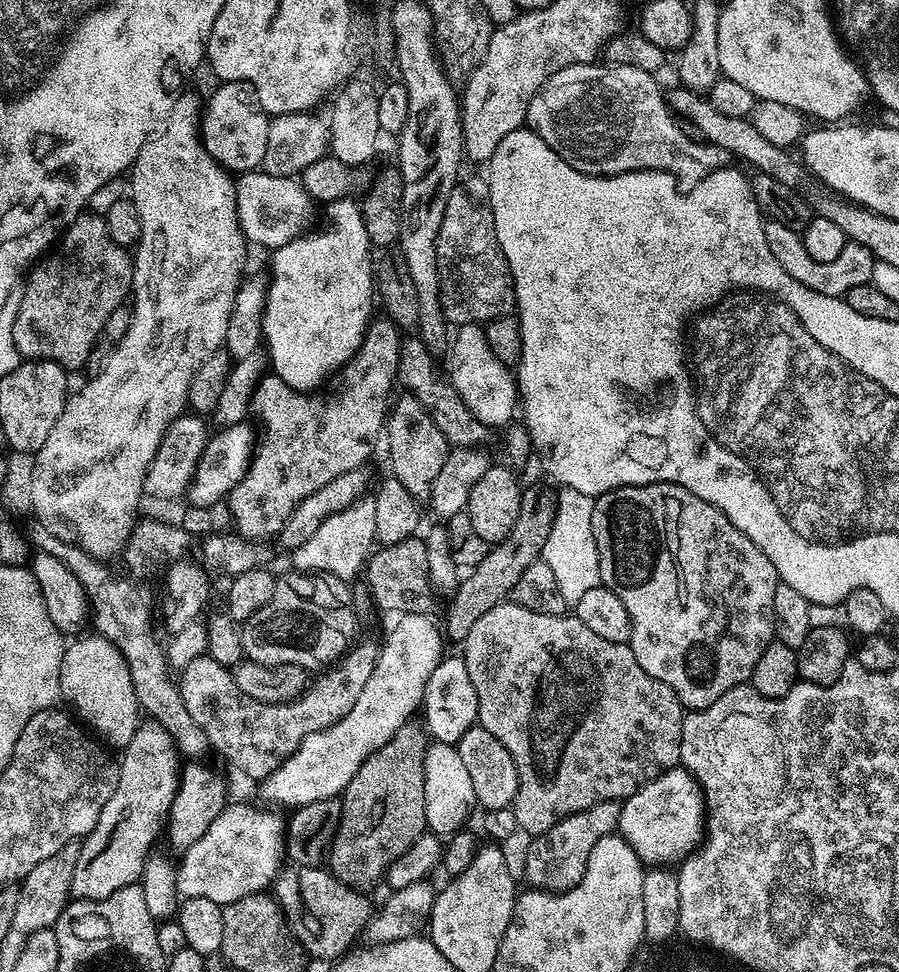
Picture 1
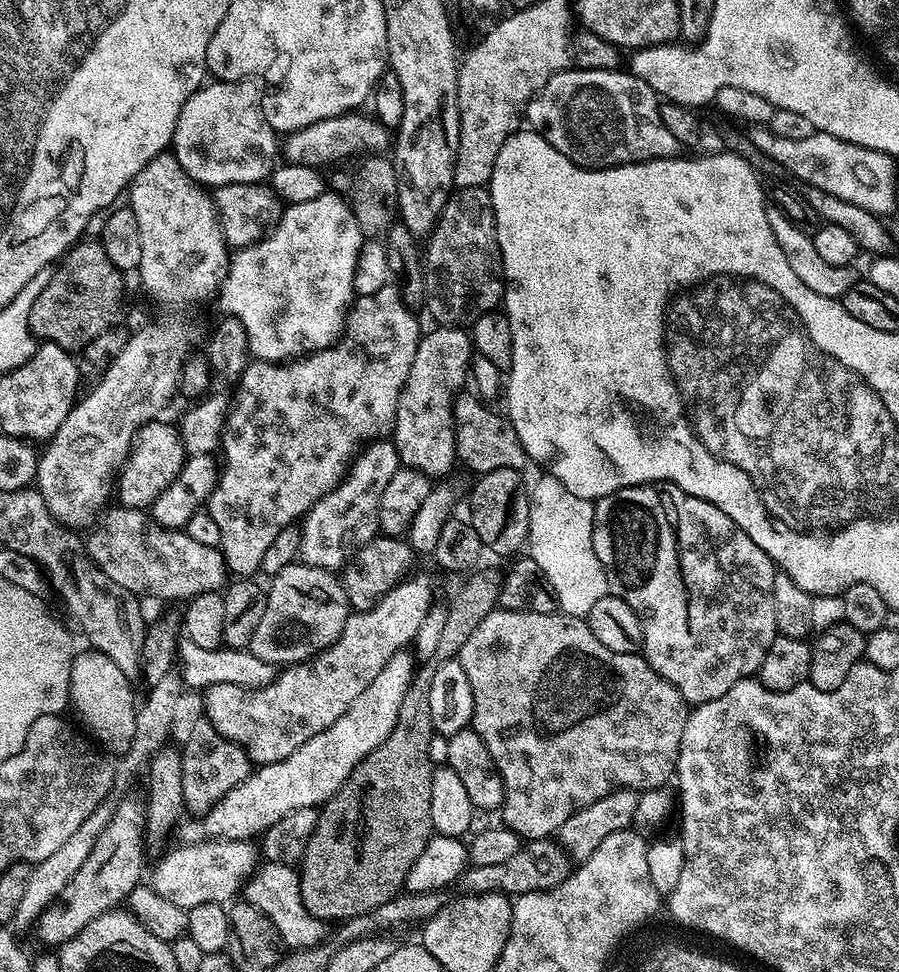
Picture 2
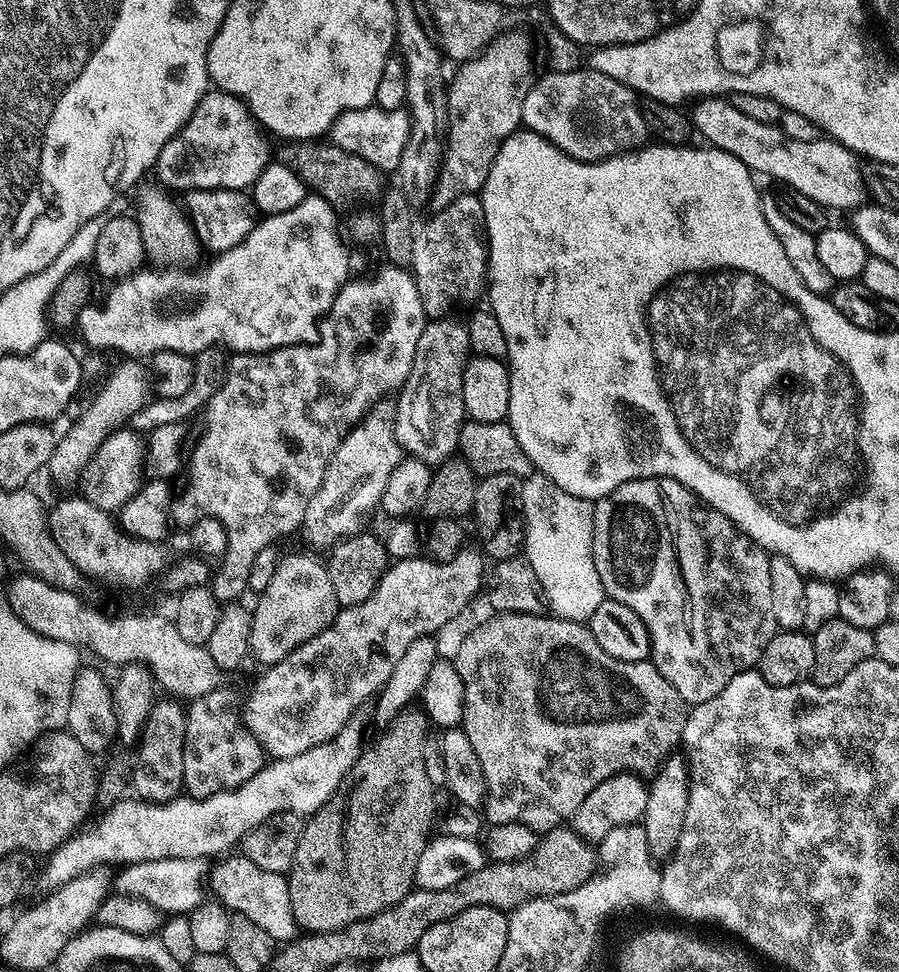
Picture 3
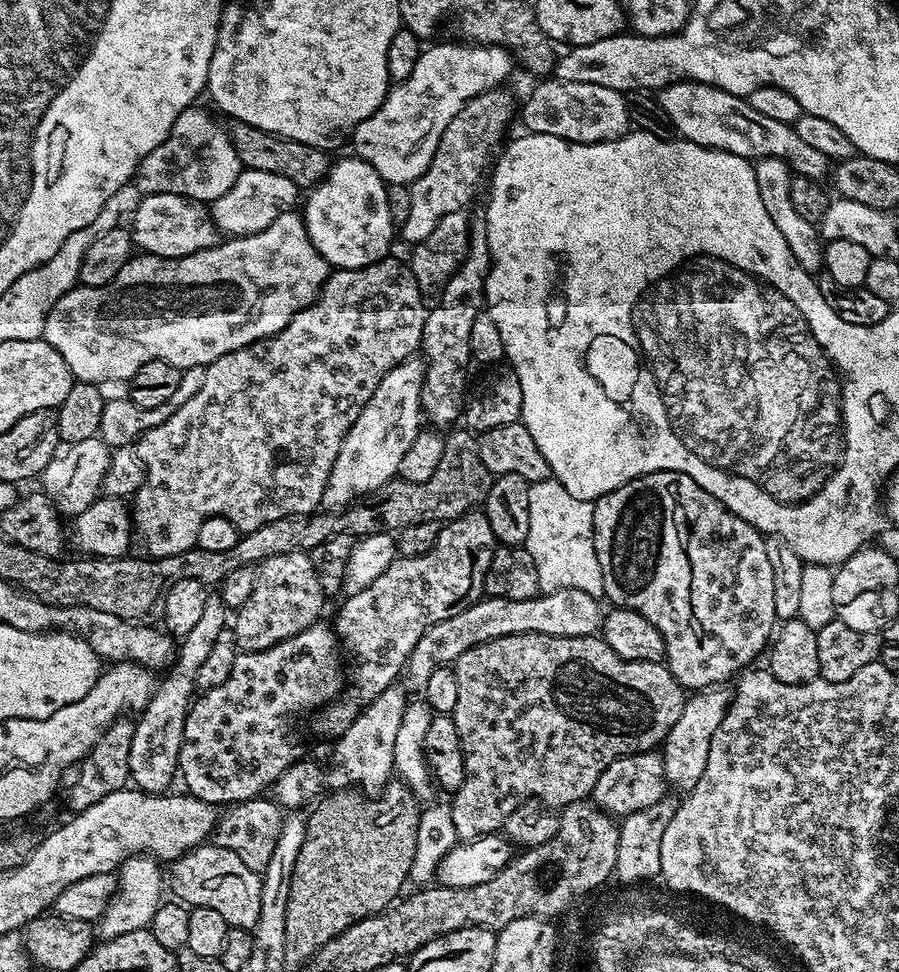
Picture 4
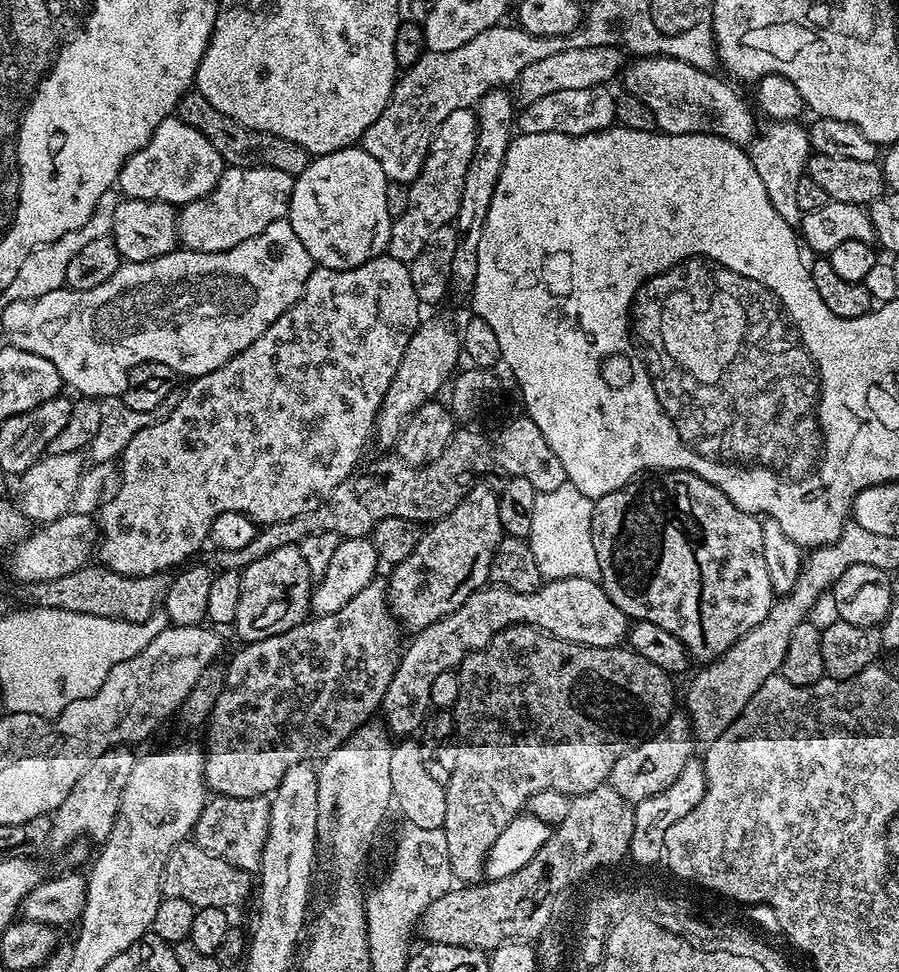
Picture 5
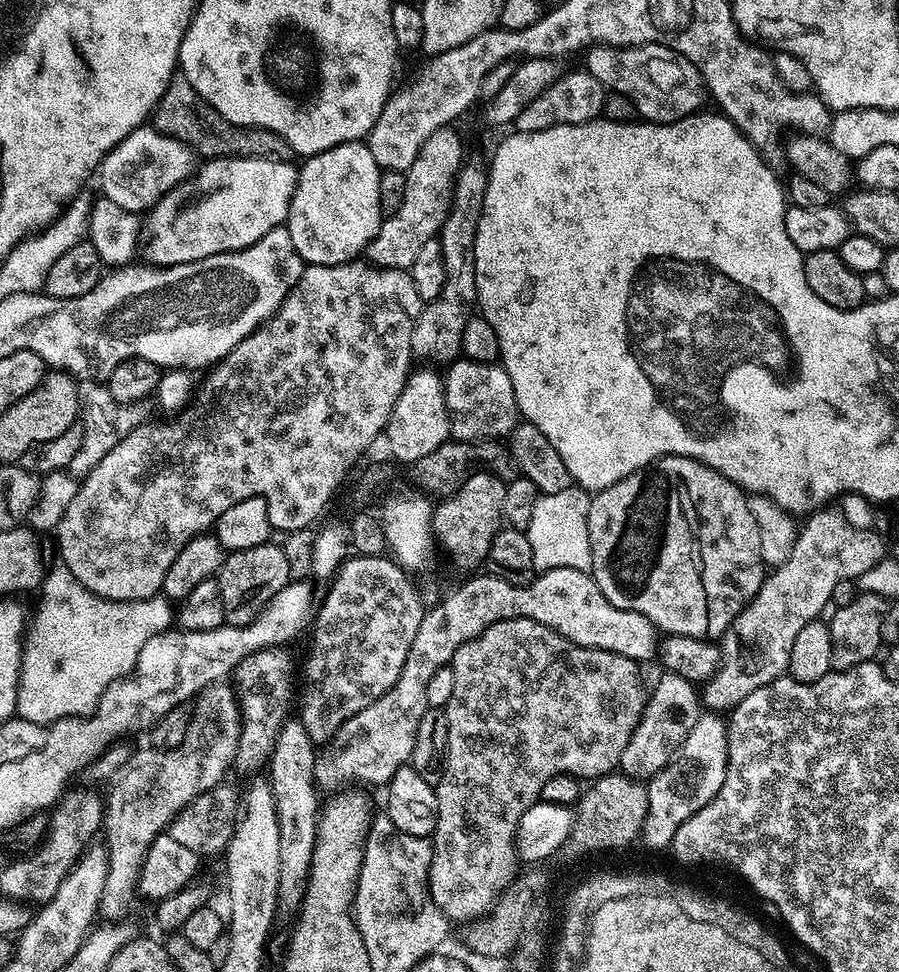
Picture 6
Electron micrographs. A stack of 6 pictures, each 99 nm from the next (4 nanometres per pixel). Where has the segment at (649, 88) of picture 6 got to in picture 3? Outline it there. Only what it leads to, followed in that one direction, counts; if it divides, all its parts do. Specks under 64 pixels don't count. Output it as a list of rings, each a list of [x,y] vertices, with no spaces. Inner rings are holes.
[[[719,96],[700,98],[691,105],[690,119],[701,141],[726,154],[734,154],[753,174],[773,176],[781,185],[814,198],[824,208],[855,210],[865,203],[866,189],[861,161],[856,153],[837,140],[821,138],[814,142],[798,142],[777,125],[746,118],[742,110],[732,105],[731,99]]]

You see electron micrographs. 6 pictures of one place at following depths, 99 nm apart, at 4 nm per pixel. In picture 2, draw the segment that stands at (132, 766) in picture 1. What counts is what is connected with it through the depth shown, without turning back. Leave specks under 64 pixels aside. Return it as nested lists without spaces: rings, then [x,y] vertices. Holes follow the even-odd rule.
[[[124,798],[114,812],[114,818],[111,819],[108,827],[102,831],[102,836],[98,838],[98,842],[93,845],[90,856],[86,858],[86,862],[82,863],[78,872],[69,880],[69,884],[61,894],[47,909],[41,914],[38,921],[34,925],[34,933],[44,944],[53,944],[59,946],[64,944],[70,938],[74,938],[86,926],[90,926],[90,922],[94,922],[94,918],[98,918],[102,914],[113,911],[117,906],[123,905],[128,899],[130,890],[134,890],[137,884],[141,883],[143,874],[146,872],[146,864],[144,868],[144,848],[145,848],[145,805],[133,798]]]

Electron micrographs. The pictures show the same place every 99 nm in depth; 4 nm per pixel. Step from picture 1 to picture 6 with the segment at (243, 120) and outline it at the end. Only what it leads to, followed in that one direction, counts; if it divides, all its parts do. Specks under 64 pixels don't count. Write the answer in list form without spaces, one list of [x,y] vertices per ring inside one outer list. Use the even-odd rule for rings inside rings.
[[[151,126],[136,128],[104,156],[98,169],[102,196],[125,211],[147,213],[170,190],[193,175],[194,153],[182,142],[156,131]]]

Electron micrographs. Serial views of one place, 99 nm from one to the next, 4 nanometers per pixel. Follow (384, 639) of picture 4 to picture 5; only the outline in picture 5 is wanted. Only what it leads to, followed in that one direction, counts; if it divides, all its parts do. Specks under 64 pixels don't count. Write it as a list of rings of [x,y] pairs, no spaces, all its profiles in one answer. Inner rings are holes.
[[[483,487],[471,488],[450,514],[431,521],[421,531],[414,554],[391,569],[392,577],[386,580],[388,606],[405,633],[421,632],[446,614],[454,614],[470,594],[489,583],[490,558],[506,533],[498,518],[497,493]]]

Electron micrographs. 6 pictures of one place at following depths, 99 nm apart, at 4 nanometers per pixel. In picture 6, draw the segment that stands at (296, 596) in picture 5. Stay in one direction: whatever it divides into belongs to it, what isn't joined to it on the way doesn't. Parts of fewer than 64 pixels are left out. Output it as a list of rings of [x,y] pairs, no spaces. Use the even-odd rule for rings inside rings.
[[[269,542],[250,550],[227,553],[215,579],[222,590],[225,625],[241,628],[268,607],[269,602],[290,583],[292,576],[283,547]]]

